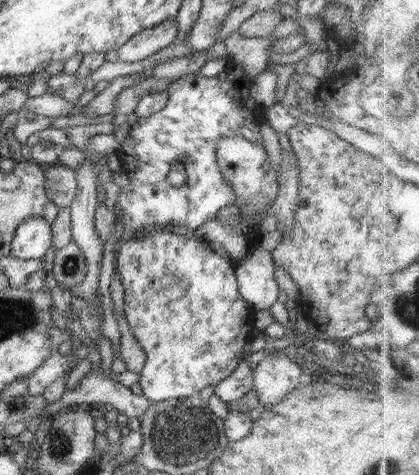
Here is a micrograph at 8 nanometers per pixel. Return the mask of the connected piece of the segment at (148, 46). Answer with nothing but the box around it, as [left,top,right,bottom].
[118,19,177,63]

